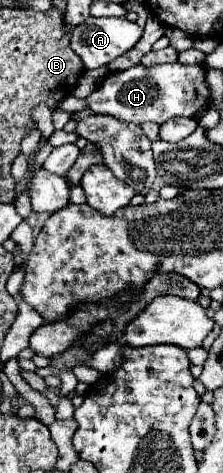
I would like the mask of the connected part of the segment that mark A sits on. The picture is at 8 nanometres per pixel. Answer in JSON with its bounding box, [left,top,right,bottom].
[71,18,143,70]

